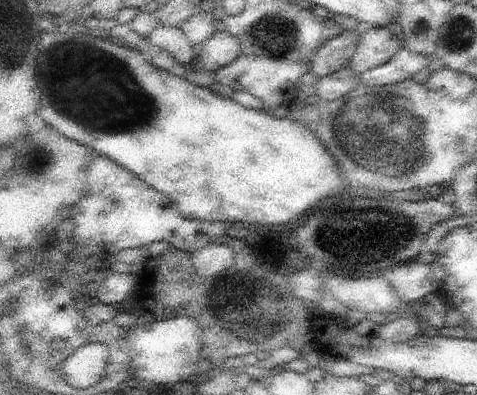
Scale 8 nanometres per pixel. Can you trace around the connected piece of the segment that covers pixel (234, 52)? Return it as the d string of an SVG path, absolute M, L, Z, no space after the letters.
M226 29L216 31L204 44L198 55L200 66L216 73L231 65L242 54L241 42Z

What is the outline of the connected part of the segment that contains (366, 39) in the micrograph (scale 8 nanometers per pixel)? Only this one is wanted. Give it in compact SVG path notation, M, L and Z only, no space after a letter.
M388 26L361 28L356 52L349 62L350 68L357 75L361 75L364 71L392 60L403 45L402 40Z

